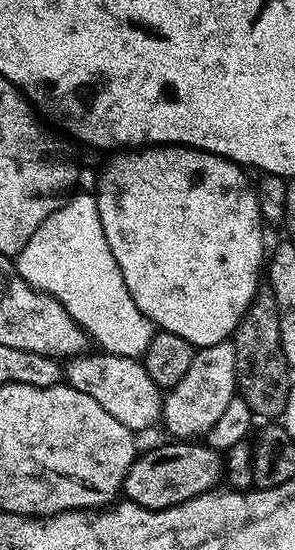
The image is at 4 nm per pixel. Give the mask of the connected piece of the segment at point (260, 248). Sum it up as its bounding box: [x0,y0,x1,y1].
[94,146,266,350]

